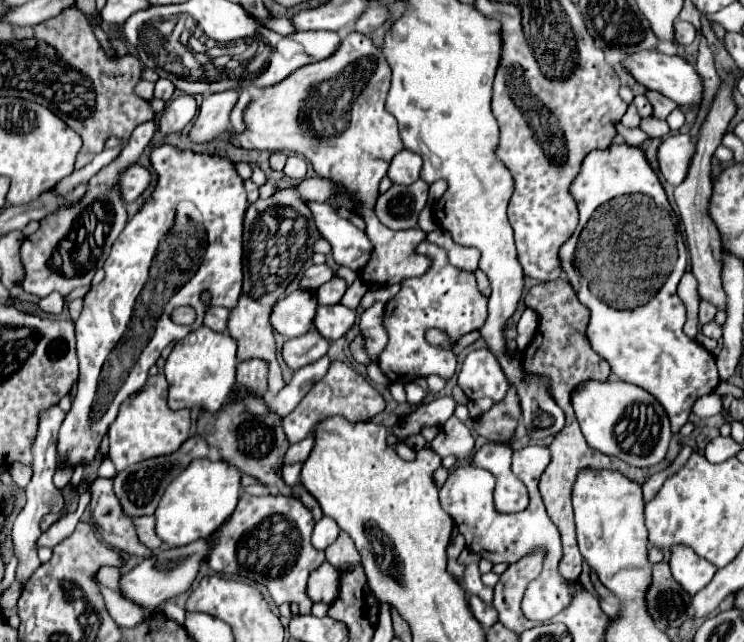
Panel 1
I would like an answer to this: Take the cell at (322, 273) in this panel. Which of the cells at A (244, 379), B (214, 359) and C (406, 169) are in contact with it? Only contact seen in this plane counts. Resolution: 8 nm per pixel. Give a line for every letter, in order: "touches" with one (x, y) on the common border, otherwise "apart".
A: apart
B: apart
C: apart

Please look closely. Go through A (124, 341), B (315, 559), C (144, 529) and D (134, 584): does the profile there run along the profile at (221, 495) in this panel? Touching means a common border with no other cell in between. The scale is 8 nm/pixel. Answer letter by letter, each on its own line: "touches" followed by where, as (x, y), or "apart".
A: apart
B: touches (230, 516)
C: touches (156, 531)
D: touches (187, 544)

